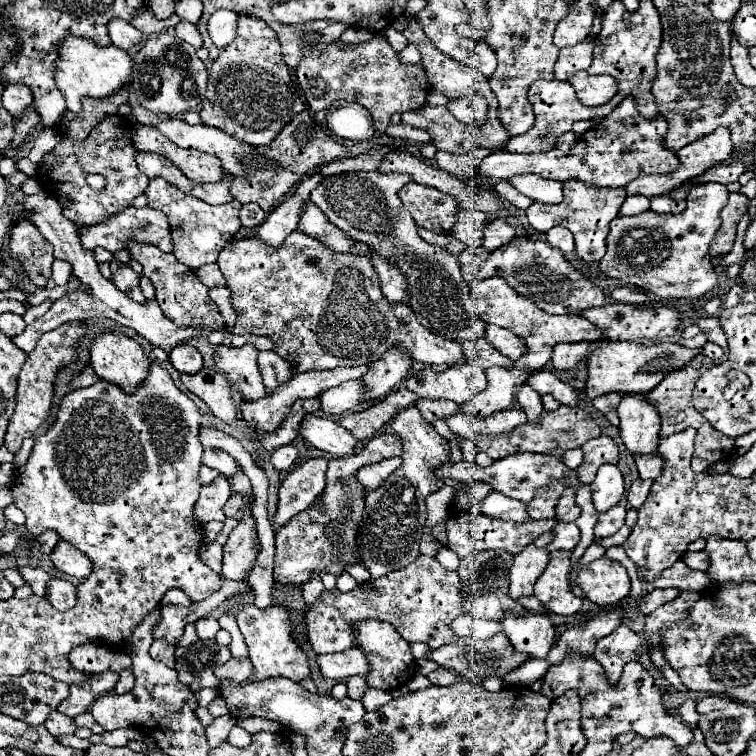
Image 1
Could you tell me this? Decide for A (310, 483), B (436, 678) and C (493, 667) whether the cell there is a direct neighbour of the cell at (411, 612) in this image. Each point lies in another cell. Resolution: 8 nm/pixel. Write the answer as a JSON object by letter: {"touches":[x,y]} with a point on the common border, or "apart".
{"A":"apart","B":"apart","C":{"touches":[441,646]}}

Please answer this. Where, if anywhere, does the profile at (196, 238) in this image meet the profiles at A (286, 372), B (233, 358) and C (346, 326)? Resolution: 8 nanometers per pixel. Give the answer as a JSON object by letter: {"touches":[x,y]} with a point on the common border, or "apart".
{"A":"apart","B":"apart","C":{"touches":[221,250]}}

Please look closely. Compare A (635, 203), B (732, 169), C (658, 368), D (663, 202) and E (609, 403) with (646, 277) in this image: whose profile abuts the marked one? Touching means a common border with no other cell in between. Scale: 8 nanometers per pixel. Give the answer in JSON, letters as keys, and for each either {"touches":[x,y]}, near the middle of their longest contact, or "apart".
{"A":{"touches":[634,214]},"B":{"touches":[710,182]},"C":"apart","D":{"touches":[670,213]},"E":"apart"}

